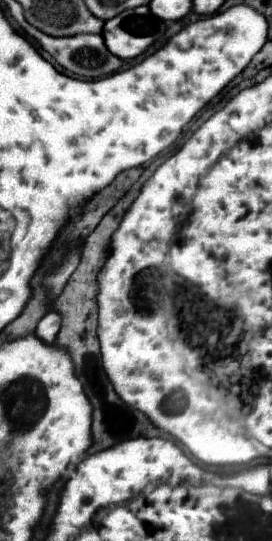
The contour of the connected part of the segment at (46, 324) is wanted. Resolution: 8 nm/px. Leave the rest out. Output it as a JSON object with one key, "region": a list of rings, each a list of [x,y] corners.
{"region":[[[50,310],[50,312],[38,322],[38,326],[36,326],[36,336],[38,336],[40,340],[44,340],[46,344],[52,344],[54,338],[56,338],[56,334],[58,334],[58,330],[60,330],[60,314],[58,314],[56,310]]]}

